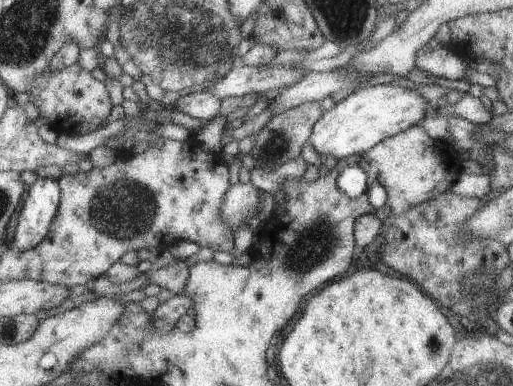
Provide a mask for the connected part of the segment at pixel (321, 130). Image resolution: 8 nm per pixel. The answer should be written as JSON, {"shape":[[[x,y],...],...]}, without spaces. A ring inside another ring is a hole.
{"shape":[[[378,84],[357,87],[345,99],[323,111],[312,125],[308,142],[315,152],[333,155],[337,160],[360,154],[382,139],[408,130],[424,117],[425,105],[430,104],[416,90],[401,85]]]}

